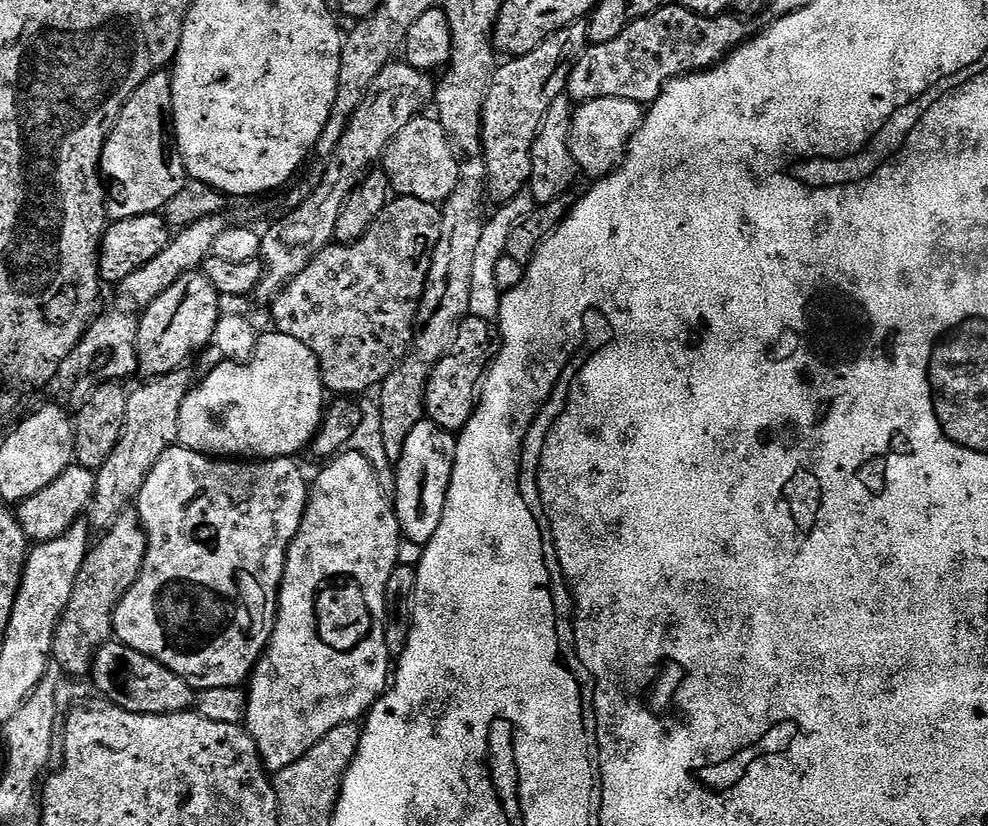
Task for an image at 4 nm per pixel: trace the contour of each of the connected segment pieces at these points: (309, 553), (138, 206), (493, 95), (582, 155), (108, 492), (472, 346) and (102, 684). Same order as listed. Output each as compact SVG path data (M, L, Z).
M344 452L336 456L310 484L308 493L308 505L304 511L304 517L300 528L296 531L288 546L288 557L284 567L284 577L278 586L280 592L280 605L274 608L274 623L271 625L272 637L268 639L266 651L261 656L252 675L246 684L246 727L254 738L260 758L264 762L265 769L269 773L281 772L286 766L301 760L311 748L315 746L334 726L342 726L359 721L367 713L368 709L380 699L382 693L390 683L390 657L388 655L388 643L384 629L388 623L388 607L386 606L385 581L375 576L375 572L387 574L392 572L399 564L399 546L402 541L400 523L396 517L396 509L393 501L384 493L384 484L376 473L376 468L360 452Z
M167 71L155 72L122 106L122 114L112 127L106 146L102 150L100 167L102 176L110 185L110 199L107 201L108 215L116 220L145 216L151 212L159 213L182 190L185 180L190 173L185 165L184 157L180 155L175 143L173 133L170 131L172 124L172 78Z
M587 23L568 24L525 56L501 63L492 74L492 82L484 99L482 114L482 142L488 167L488 196L493 205L505 204L519 192L525 191L530 178L532 143L540 125L549 115L552 100L565 95L568 76L577 58L589 47Z
M598 98L587 100L575 110L577 112L570 116L568 145L577 169L595 182L612 173L623 160L624 150L640 126L642 108L626 98Z
M184 370L167 372L165 376L153 376L145 379L123 401L126 406L124 429L120 441L114 446L110 458L95 469L96 494L95 503L100 503L100 512L107 518L117 515L125 506L137 499L158 458L167 448L173 447L179 441L178 418L182 414L182 402L186 402L194 380L187 376Z
M471 314L459 321L450 347L428 375L428 387L424 389L424 411L427 419L449 434L459 433L466 426L477 406L478 389L497 344L497 333L489 321Z
M109 640L96 652L90 669L95 686L111 703L131 712L170 714L186 712L193 707L193 685L185 677L170 670L162 662L130 648L117 640Z

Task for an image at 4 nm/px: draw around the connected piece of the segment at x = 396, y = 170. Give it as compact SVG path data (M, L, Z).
M421 114L415 120L411 120L390 142L382 157L382 171L388 176L391 191L396 196L409 196L418 198L422 202L430 202L437 206L443 205L450 194L458 186L458 162L454 162L454 154L450 154L450 142L442 130L440 121L428 114Z

